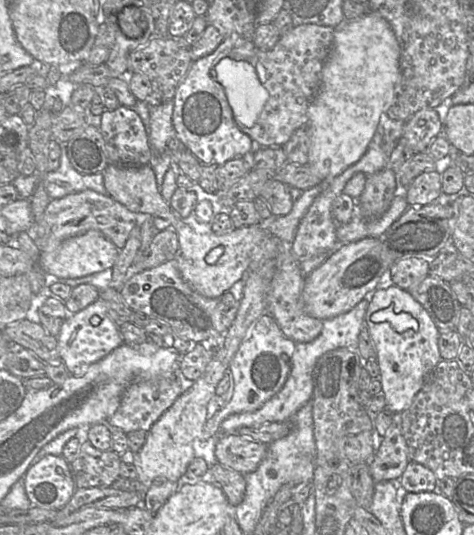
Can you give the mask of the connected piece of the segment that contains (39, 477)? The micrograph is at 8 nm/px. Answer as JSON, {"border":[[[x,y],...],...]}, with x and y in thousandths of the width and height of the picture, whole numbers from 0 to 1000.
{"border":[[[97,850],[59,877],[51,910],[68,948],[127,955],[160,910],[148,869],[133,852]]]}

